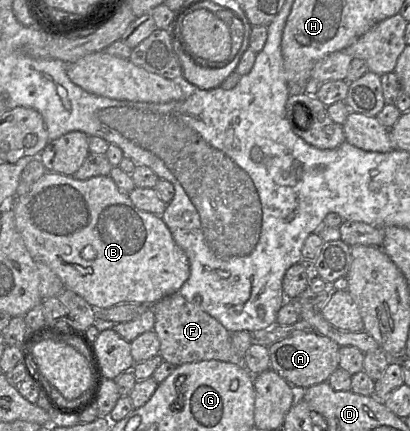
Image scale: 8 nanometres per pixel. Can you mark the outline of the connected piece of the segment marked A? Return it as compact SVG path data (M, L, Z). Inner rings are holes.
M317 332L299 333L269 346L270 368L288 381L297 391L327 382L339 368L340 346Z

